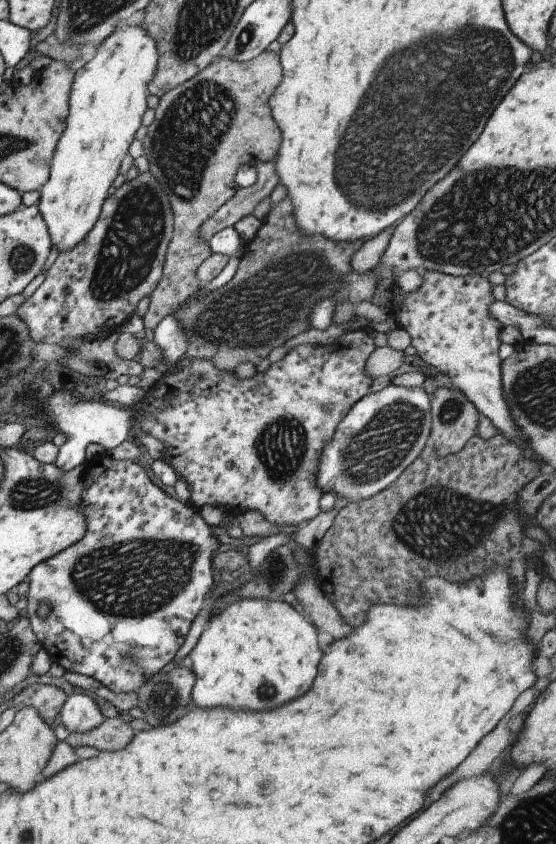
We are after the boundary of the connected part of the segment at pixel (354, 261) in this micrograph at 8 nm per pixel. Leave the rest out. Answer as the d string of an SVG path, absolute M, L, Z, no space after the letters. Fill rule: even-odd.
M398 218L381 230L377 235L366 240L350 258L350 267L359 275L364 275L369 272L378 262L383 251L387 247L392 232L395 230L400 219Z

